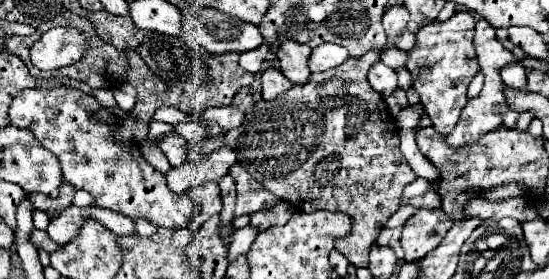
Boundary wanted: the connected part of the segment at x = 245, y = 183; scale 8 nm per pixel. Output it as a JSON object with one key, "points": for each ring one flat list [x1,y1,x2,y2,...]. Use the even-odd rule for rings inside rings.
{"points":[[233,176,233,178,237,184,235,216,253,214,257,210,267,210,279,202,279,198,273,196,271,192,263,190,263,186,259,186,259,182,255,182,255,178,251,178,251,176]]}

